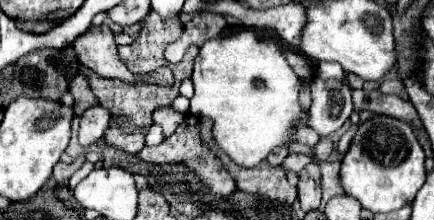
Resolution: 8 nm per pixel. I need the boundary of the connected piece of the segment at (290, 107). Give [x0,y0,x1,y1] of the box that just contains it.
[190,30,308,168]

